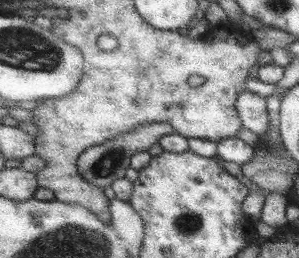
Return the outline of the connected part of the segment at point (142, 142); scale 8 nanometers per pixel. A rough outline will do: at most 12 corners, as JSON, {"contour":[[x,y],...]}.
{"contour":[[147,123],[89,147],[77,166],[84,180],[108,189],[126,177],[134,152],[149,150],[170,123]]}

